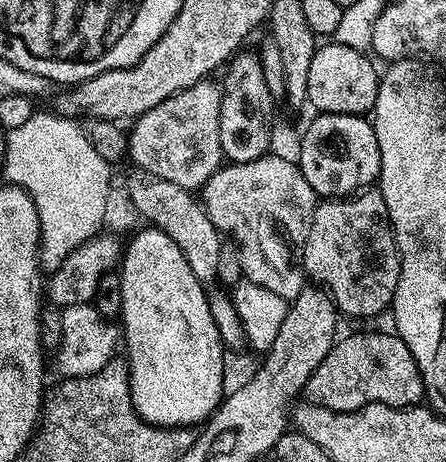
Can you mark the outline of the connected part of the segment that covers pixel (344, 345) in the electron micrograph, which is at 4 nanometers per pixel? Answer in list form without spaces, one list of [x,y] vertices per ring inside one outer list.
[[[371,330],[368,334],[351,334],[336,341],[329,356],[317,364],[317,372],[309,376],[305,398],[316,406],[335,412],[349,412],[368,404],[417,406],[424,401],[425,395],[417,360],[413,360],[413,352],[409,352],[399,335]]]

